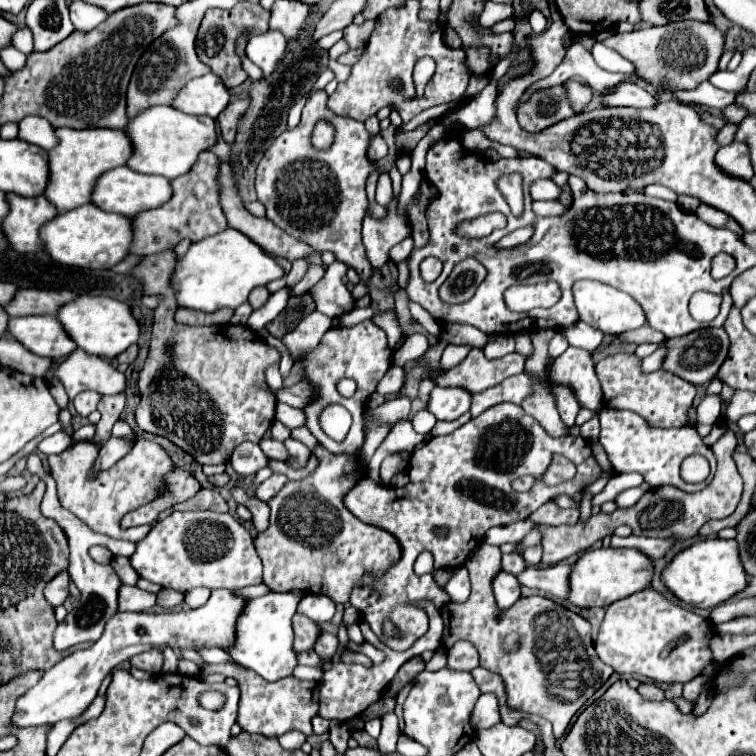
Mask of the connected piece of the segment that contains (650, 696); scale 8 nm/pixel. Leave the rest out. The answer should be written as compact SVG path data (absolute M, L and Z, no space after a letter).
M650 682L640 684L640 686L638 686L638 692L640 692L640 696L646 698L646 700L662 700L662 698L664 698L662 688L658 688L658 686L650 684Z

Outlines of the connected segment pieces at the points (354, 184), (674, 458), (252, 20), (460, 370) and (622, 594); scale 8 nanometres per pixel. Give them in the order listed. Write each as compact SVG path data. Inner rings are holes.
M324 90L314 92L302 110L300 124L280 134L264 152L256 170L256 192L258 200L266 206L268 220L316 252L332 252L336 260L356 270L362 282L368 282L374 268L362 244L362 218L368 208L364 184L368 174L376 168L366 156L372 136L362 122L354 124L352 118L332 114L326 102L328 94ZM318 118L330 120L336 128L336 142L326 152L310 144L310 134Z
M602 408L600 410L600 444L604 446L608 460L614 472L638 472L650 484L650 488L660 486L676 486L684 490L702 490L702 484L694 484L692 488L680 478L680 464L690 454L702 454L702 438L694 426L668 428L668 430L652 430L652 426L644 426L644 418L630 410Z
M240 2L232 10L218 10L218 8L206 10L196 36L196 54L206 66L210 66L210 70L222 80L226 88L236 88L248 78L234 52L236 38L244 30L252 30L252 34L256 32L262 34L264 30L268 30L268 18L270 18L268 10L264 10L260 4L250 4L250 2Z
M472 348L458 366L450 370L442 370L434 378L434 384L440 388L458 386L468 390L470 394L476 394L500 384L508 376L520 374L524 370L524 362L526 358L520 356L518 352L512 352L498 360L488 360L482 350Z
M596 548L582 554L570 572L570 594L568 602L580 608L594 608L594 606L610 606L616 600L632 596L634 592L644 590L652 580L652 560L644 558L638 550L628 548Z

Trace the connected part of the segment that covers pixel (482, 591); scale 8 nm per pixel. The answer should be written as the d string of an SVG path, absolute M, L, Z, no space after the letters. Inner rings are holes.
M486 542L470 555L465 564L472 582L470 598L464 604L450 600L440 610L446 636L472 642L480 652L480 666L502 678L508 706L550 720L554 736L560 738L572 716L614 670L598 658L590 638L590 624L564 606L542 596L530 596L520 598L508 610L498 610L490 588L490 566L500 566L500 556L500 548Z

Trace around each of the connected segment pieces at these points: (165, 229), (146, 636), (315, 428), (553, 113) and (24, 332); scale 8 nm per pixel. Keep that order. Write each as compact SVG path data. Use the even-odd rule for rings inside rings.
M210 150L202 152L200 158L194 162L194 166L180 178L172 180L172 196L166 204L160 208L144 210L144 214L132 216L132 244L130 254L156 254L156 250L164 250L164 246L176 246L182 238L190 238L192 242L202 240L204 236L218 234L226 230L226 218L220 210L220 190L216 182L218 174L218 156Z
M212 590L208 602L196 610L188 612L170 612L170 614L136 614L136 612L116 612L104 626L104 632L98 642L94 642L88 650L76 650L62 658L58 664L48 668L40 682L32 686L32 690L26 690L16 700L16 710L12 716L14 728L28 728L28 726L42 726L42 724L54 724L68 718L78 718L96 698L98 688L104 680L104 676L120 666L130 656L140 654L140 650L150 650L156 646L158 650L164 650L166 646L172 648L190 648L196 646L216 646L226 648L232 644L234 634L234 622L236 614L240 614L240 606L244 604L244 598L234 596L230 590Z
M364 320L360 324L354 324L354 326L348 326L348 328L330 328L320 344L312 350L308 350L306 354L300 356L300 364L302 364L302 370L304 370L304 380L312 382L318 392L316 396L304 406L304 414L306 414L306 428L314 434L314 438L324 446L328 448L330 452L334 454L358 454L360 448L362 448L362 442L364 442L364 424L362 424L362 408L366 406L366 400L368 396L376 390L376 384L378 380L386 374L386 370L390 368L390 362L392 362L392 350L388 348L387 336L383 330L380 330L378 326L372 324L370 320ZM340 378L354 378L358 388L354 392L352 398L342 398L336 390L336 382ZM328 404L342 404L350 416L352 416L352 424L350 424L350 430L346 434L344 440L334 440L330 438L322 428L320 428L320 422L318 422L318 414L322 412L322 408L326 408Z
M556 86L536 92L518 110L518 122L526 132L540 132L564 118L570 118L572 114L574 110L568 106L568 100L564 98L564 88Z
M22 316L8 320L8 334L32 354L60 360L76 348L54 316Z

